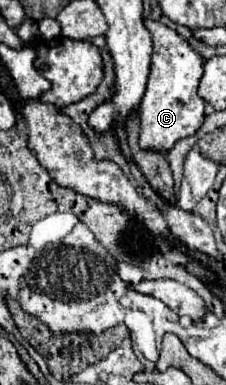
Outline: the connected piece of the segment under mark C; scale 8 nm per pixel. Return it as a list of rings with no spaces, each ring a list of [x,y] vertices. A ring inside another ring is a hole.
[[[146,19],[146,29],[152,35],[152,63],[150,63],[150,75],[144,99],[140,101],[140,147],[142,149],[156,149],[156,151],[168,151],[178,139],[194,135],[202,121],[204,121],[204,109],[206,101],[198,95],[198,81],[204,73],[202,65],[204,59],[198,51],[192,49],[192,45],[180,37],[174,29],[162,25],[160,21]]]

